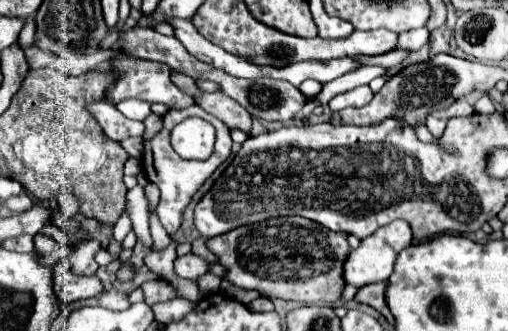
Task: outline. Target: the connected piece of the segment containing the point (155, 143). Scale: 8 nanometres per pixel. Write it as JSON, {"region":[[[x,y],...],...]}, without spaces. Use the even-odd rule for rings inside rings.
{"region":[[[191,105],[191,107],[185,107],[185,109],[169,109],[165,115],[163,115],[163,129],[151,139],[145,143],[145,153],[143,153],[143,169],[145,169],[145,175],[151,183],[155,183],[159,189],[161,189],[161,201],[157,205],[157,215],[163,223],[163,227],[167,229],[167,233],[175,233],[181,225],[181,213],[183,209],[187,207],[187,203],[191,201],[193,193],[203,185],[203,181],[229,157],[231,153],[231,137],[229,137],[229,129],[217,119],[213,117],[211,113],[207,113],[205,109],[201,109],[199,105]],[[187,117],[201,117],[205,121],[209,121],[213,127],[215,127],[215,135],[217,135],[217,141],[215,141],[215,149],[213,149],[213,155],[207,159],[207,161],[189,161],[189,159],[183,159],[179,157],[173,149],[171,149],[171,141],[169,141],[169,135],[171,135],[171,129],[181,123],[183,119]]]}

